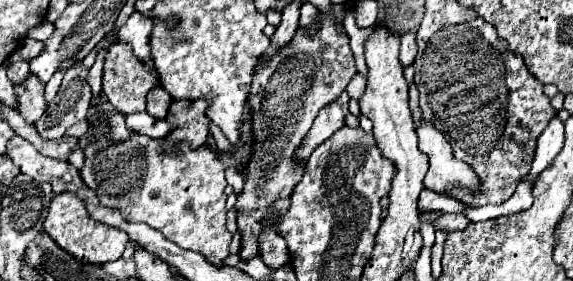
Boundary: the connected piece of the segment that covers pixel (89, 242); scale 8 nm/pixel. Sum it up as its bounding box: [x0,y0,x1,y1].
[44,192,128,264]

